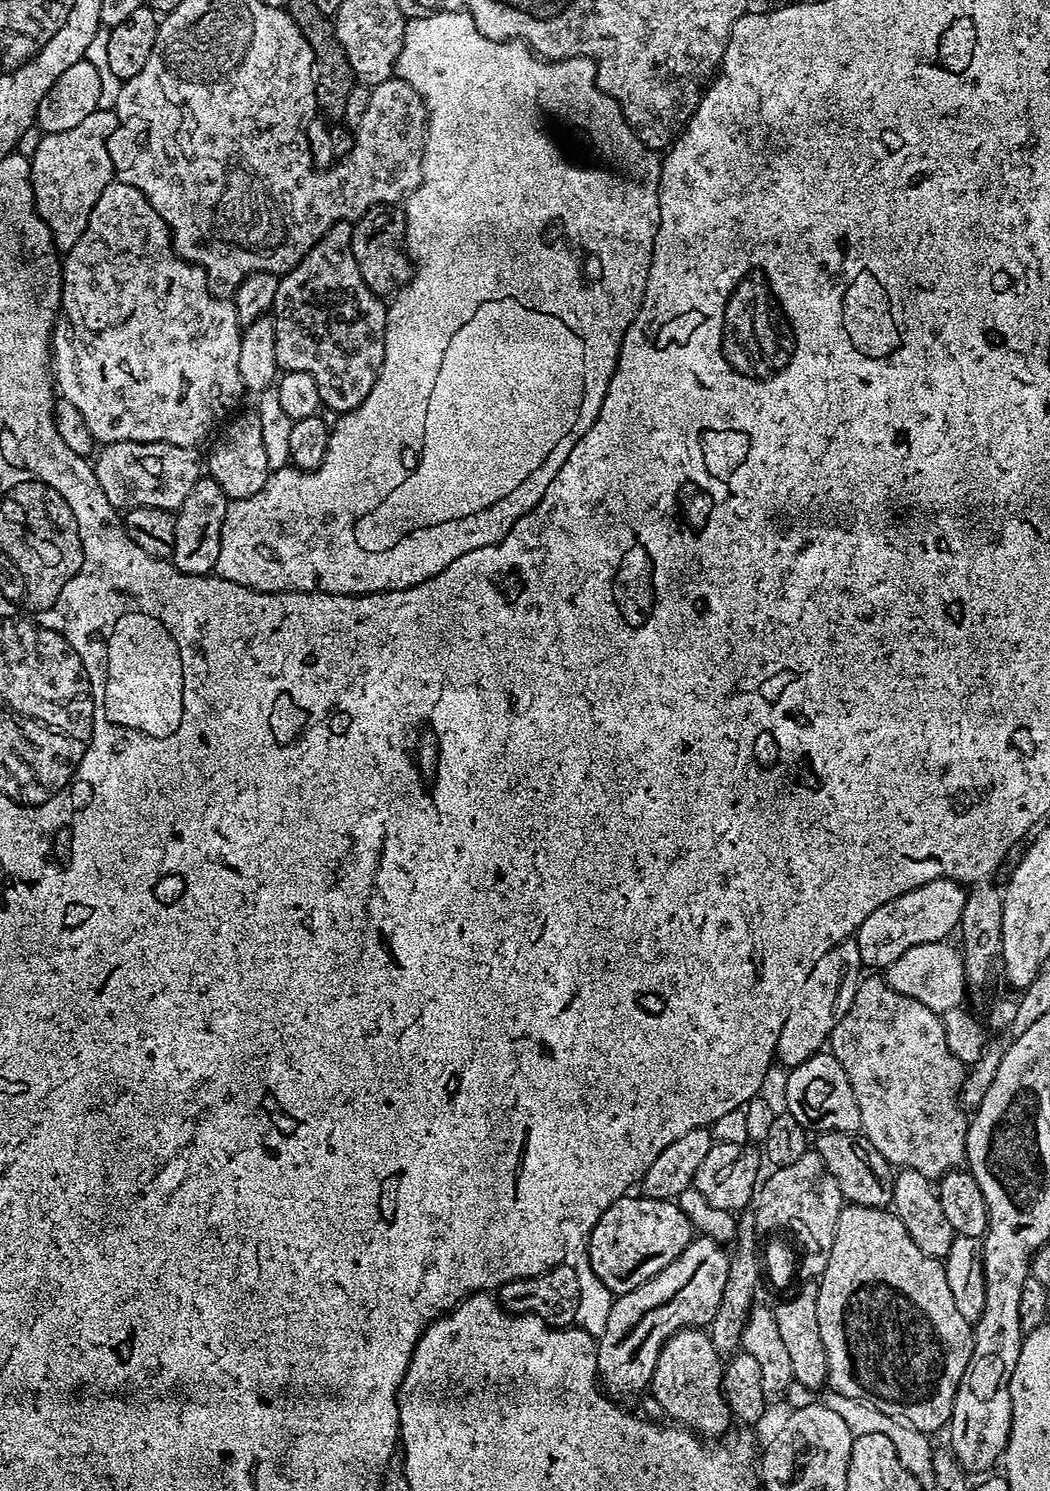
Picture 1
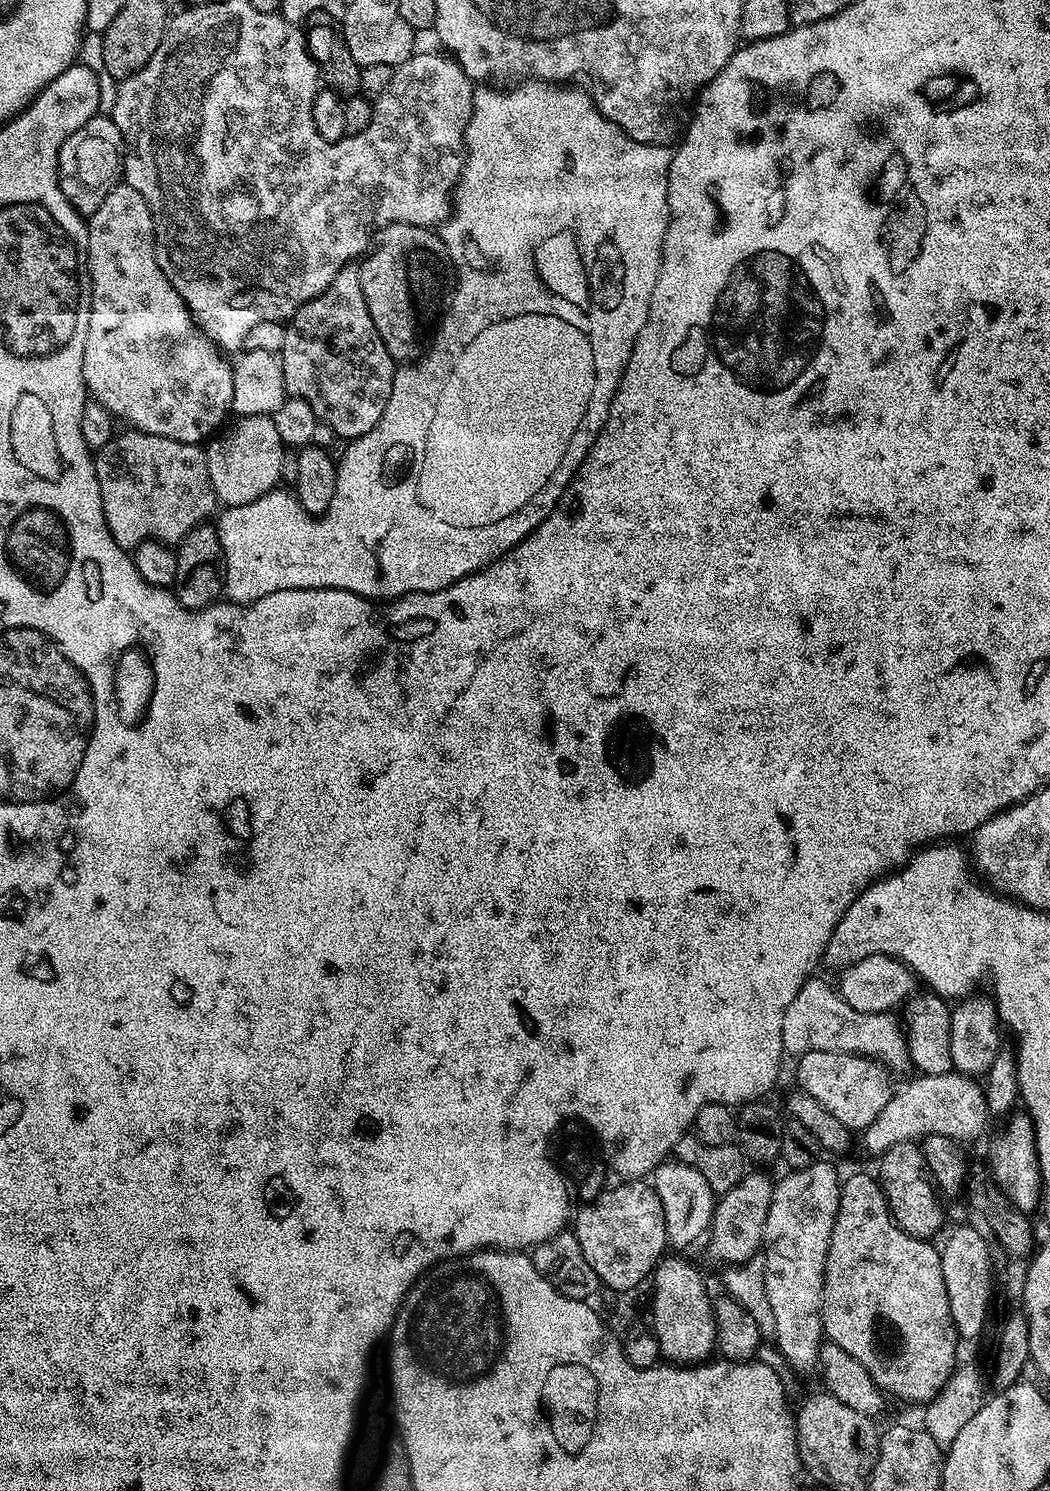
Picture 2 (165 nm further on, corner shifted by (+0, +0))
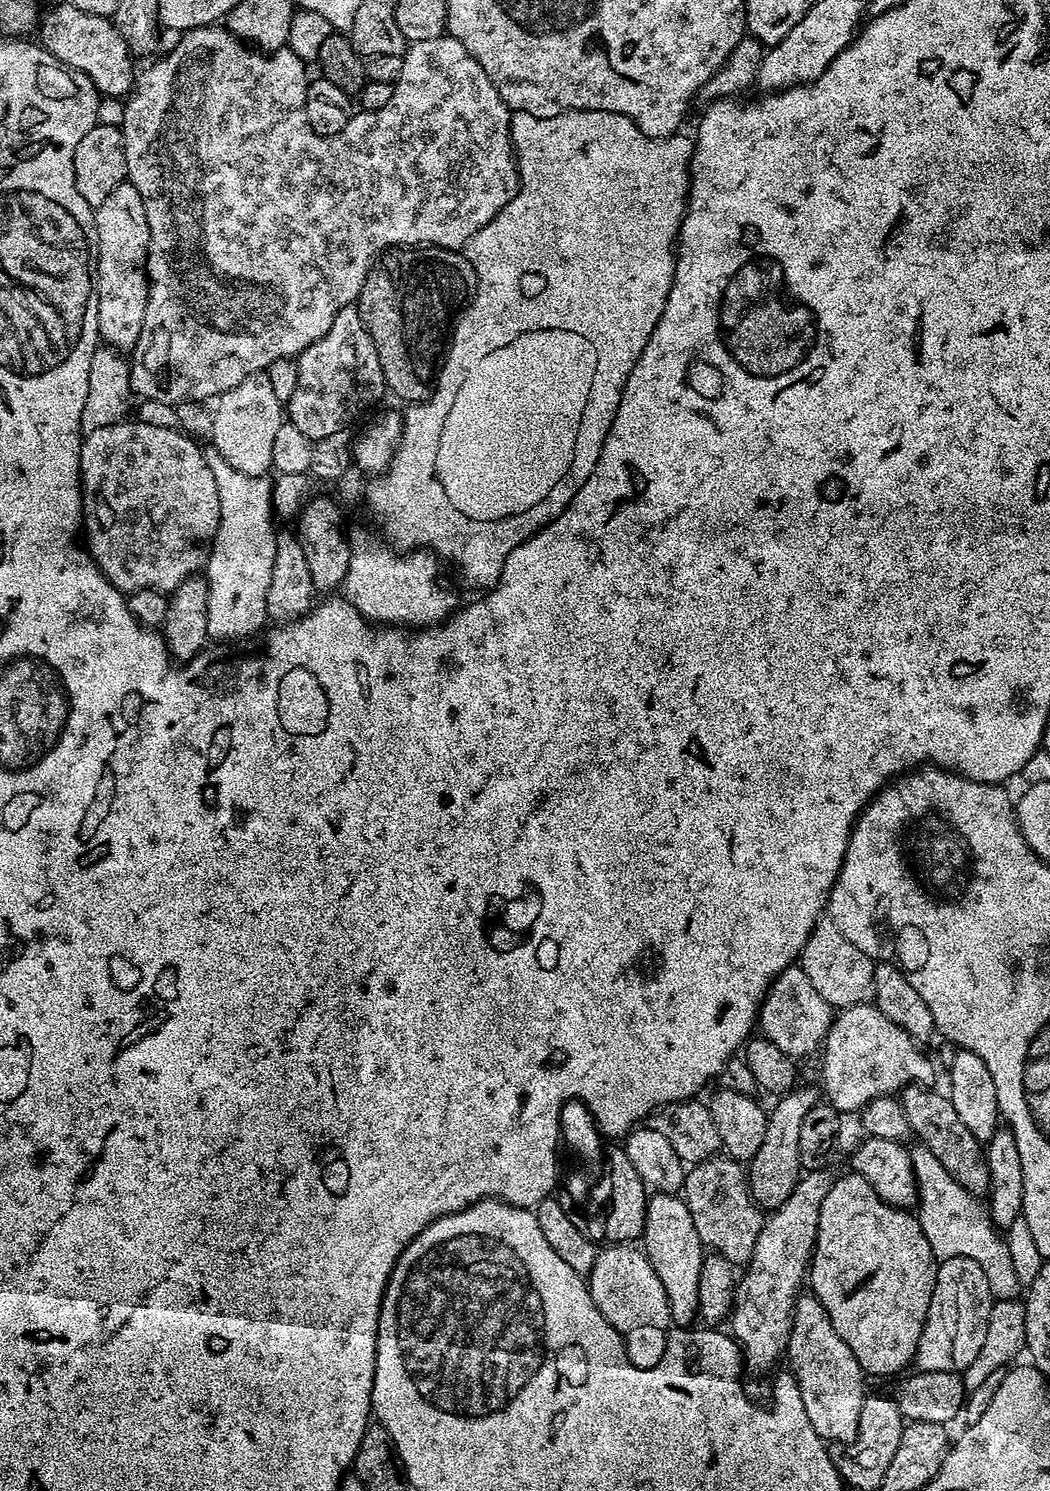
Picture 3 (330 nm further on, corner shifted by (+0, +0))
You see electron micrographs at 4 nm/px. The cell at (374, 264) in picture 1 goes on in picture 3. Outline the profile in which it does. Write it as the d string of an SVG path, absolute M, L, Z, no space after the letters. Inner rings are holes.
M401 246L380 253L368 272L354 307L360 311L364 328L378 350L384 382L389 393L409 405L432 396L438 369L450 343L450 333L461 312L476 295L476 271L463 251L431 246Z

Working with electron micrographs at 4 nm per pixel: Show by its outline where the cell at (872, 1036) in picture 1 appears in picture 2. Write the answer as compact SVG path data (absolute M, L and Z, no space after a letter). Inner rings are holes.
M809 978L798 990L794 1002L786 1010L782 1018L782 1042L785 1053L803 1054L805 1052L817 1052L826 1050L827 1052L855 1052L858 1056L871 1056L879 1058L889 1069L908 1068L910 1061L908 1058L908 1041L904 1038L904 1030L899 1019L895 1020L892 1012L859 1012L854 1010L842 999L839 991L832 988L824 980Z

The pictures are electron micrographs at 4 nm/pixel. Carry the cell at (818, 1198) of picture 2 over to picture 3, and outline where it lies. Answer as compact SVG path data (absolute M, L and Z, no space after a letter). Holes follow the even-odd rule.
M801 1294L796 1297L786 1360L792 1363L790 1371L796 1377L798 1390L802 1390L806 1418L810 1418L810 1426L814 1426L821 1440L847 1444L856 1437L864 1409L866 1373L858 1358L854 1358L850 1346L838 1338L838 1330L834 1330L834 1322L830 1322L830 1314L826 1314L817 1296Z

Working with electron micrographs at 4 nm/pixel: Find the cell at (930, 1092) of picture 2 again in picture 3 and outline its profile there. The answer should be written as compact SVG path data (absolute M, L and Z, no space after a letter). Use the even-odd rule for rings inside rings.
M827 1167L813 1168L811 1170L805 1171L801 1175L800 1181L794 1186L794 1190L790 1194L790 1198L786 1198L786 1202L782 1202L782 1206L775 1209L765 1219L764 1225L762 1226L762 1232L758 1234L758 1242L754 1246L754 1254L752 1259L748 1261L746 1267L743 1269L742 1275L736 1281L736 1297L732 1299L732 1310L730 1313L730 1335L733 1340L736 1341L740 1346L742 1353L742 1360L745 1365L748 1364L752 1368L757 1368L758 1371L764 1372L776 1359L783 1357L785 1355L788 1346L788 1335L790 1334L790 1326L792 1325L792 1311L796 1305L796 1297L801 1295L802 1288L800 1288L800 1283L803 1285L806 1280L806 1273L810 1267L810 1261L812 1258L812 1248L816 1245L816 1227L818 1226L818 1214L820 1213L820 1207L822 1206L822 1198L826 1198L826 1194L830 1194L830 1186L833 1182L833 1177L828 1176L829 1169Z

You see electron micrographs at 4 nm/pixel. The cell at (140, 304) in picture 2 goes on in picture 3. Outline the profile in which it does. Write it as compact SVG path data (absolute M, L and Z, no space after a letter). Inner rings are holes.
M122 183L115 188L110 194L110 198L106 198L106 202L102 202L100 208L95 209L96 214L96 233L98 234L98 258L96 259L96 293L98 294L98 326L100 327L101 341L107 347L117 350L130 350L138 342L140 331L142 330L142 322L146 314L146 306L148 305L148 273L145 265L148 263L148 243L150 242L150 226L146 222L146 206L142 206L142 194L138 194L138 190L130 183Z

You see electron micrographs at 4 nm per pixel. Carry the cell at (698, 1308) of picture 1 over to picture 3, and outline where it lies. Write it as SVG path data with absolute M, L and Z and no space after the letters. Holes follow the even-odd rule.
M801 1083L792 1089L791 1092L785 1092L779 1097L780 1100L768 1112L768 1121L766 1122L766 1138L762 1141L762 1147L758 1149L758 1154L750 1157L750 1163L747 1165L746 1175L748 1186L753 1200L764 1210L775 1210L790 1198L794 1186L800 1181L802 1169L800 1159L798 1158L798 1137L802 1118L816 1103L818 1103L818 1092L810 1085Z

